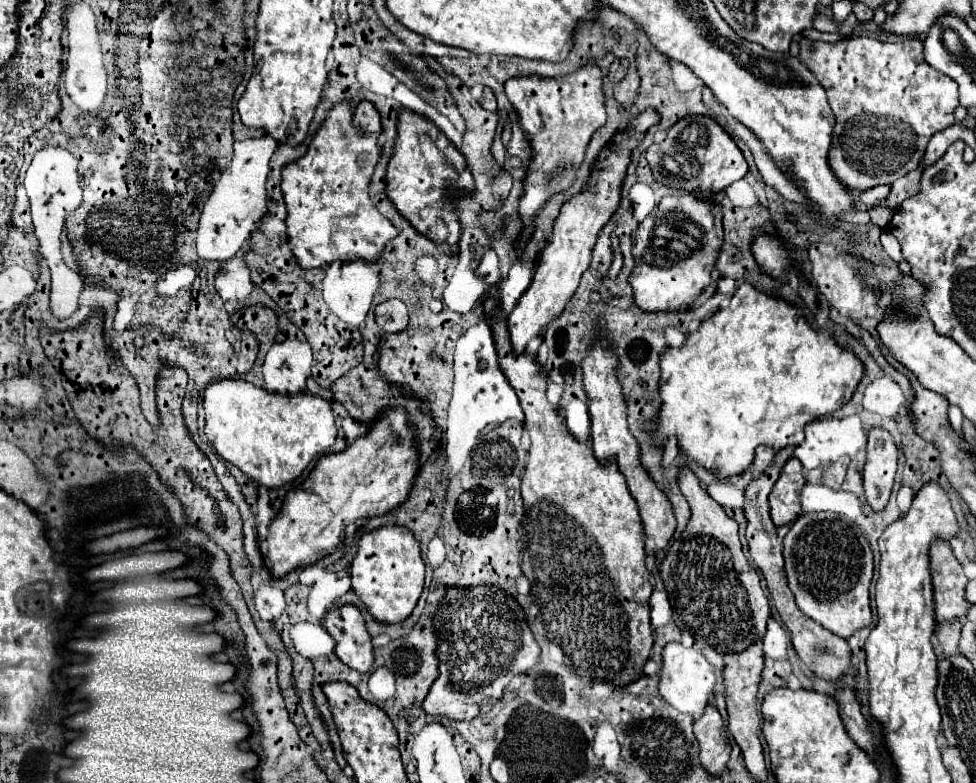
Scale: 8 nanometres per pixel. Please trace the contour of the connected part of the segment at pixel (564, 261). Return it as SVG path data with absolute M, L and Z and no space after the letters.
M653 108L641 112L621 132L621 136L611 142L609 154L603 160L603 166L601 166L601 170L599 170L599 174L595 178L595 184L587 182L579 194L571 196L561 206L559 216L557 216L557 220L553 224L553 234L551 234L551 238L547 240L547 244L545 244L545 248L541 252L541 264L535 270L531 286L519 298L519 302L513 308L513 312L507 316L507 326L509 326L511 344L513 344L515 354L521 354L525 350L527 342L535 334L543 334L545 326L563 312L565 304L575 294L575 290L579 286L579 280L581 280L581 274L591 264L591 250L595 246L597 234L609 222L609 218L613 216L613 212L619 206L621 186L623 186L623 180L625 180L625 174L627 174L627 166L631 162L631 152L639 146L639 142L647 134L647 130L651 126L659 124L659 120L661 120L661 116Z

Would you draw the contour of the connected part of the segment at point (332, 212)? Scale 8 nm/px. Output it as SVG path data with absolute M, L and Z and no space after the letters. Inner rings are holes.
M341 102L329 112L329 118L315 134L307 154L295 164L287 164L283 168L281 190L287 204L289 248L293 246L293 254L301 268L309 270L309 268L327 266L333 262L353 262L357 258L365 262L377 262L385 244L397 236L397 230L393 230L393 224L377 212L373 200L367 194L371 174L379 160L377 138L379 134L371 134L371 136L361 134L361 130L355 128L353 124L353 108L347 102Z

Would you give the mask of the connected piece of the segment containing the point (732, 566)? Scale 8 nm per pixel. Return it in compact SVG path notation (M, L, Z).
M683 466L677 482L689 502L691 520L659 564L659 574L673 608L673 620L681 630L687 628L693 632L699 648L711 646L719 654L745 650L765 634L769 618L769 600L759 584L757 570L741 550L737 522L707 494L691 468Z

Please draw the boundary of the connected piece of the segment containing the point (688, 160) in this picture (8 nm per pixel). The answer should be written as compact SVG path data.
M691 114L673 124L661 144L647 150L657 182L681 192L719 192L747 174L747 162L735 140L711 116Z

